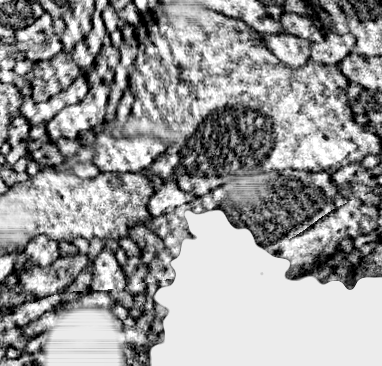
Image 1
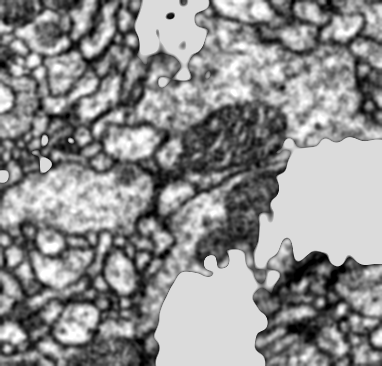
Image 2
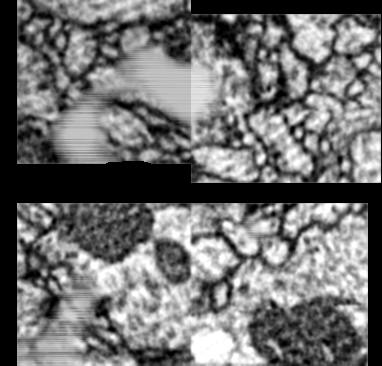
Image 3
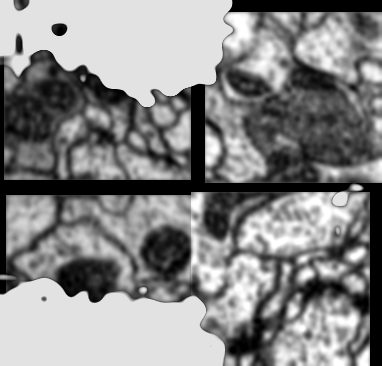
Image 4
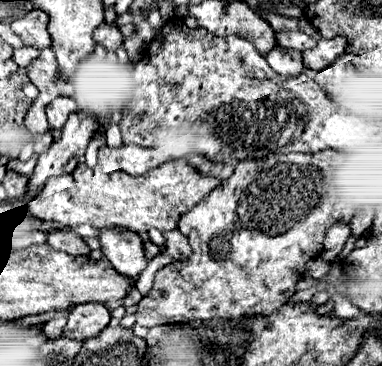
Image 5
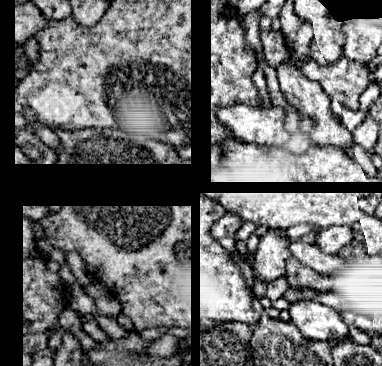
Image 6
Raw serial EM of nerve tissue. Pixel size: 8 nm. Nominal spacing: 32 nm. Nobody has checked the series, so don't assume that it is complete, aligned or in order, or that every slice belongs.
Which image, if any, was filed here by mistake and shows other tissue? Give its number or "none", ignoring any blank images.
4

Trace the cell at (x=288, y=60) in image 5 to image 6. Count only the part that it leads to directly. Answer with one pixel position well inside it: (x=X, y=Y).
(x=86, y=11)

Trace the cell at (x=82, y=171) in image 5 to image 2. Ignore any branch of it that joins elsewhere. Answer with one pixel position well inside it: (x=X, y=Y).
(x=99, y=163)

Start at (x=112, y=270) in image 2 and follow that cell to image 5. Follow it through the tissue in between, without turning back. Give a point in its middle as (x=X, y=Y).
(x=123, y=247)

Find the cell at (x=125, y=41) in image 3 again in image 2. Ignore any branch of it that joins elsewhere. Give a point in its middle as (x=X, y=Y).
(x=50, y=243)

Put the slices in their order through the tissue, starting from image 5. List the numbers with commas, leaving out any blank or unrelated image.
5, 3, 6, 1, 2

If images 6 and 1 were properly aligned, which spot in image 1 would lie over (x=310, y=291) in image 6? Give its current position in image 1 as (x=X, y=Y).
(x=89, y=300)

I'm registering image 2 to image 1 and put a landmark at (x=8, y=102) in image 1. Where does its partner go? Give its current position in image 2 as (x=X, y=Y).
(x=25, y=95)

